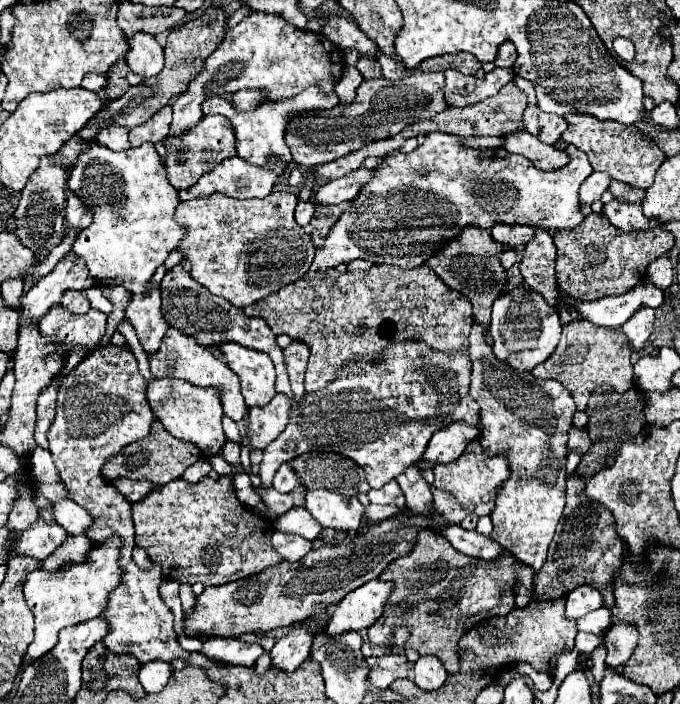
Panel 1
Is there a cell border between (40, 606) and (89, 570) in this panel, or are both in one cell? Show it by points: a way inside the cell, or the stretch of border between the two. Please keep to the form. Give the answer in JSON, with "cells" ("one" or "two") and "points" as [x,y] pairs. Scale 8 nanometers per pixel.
{"cells":"one","points":[[61,585]]}

